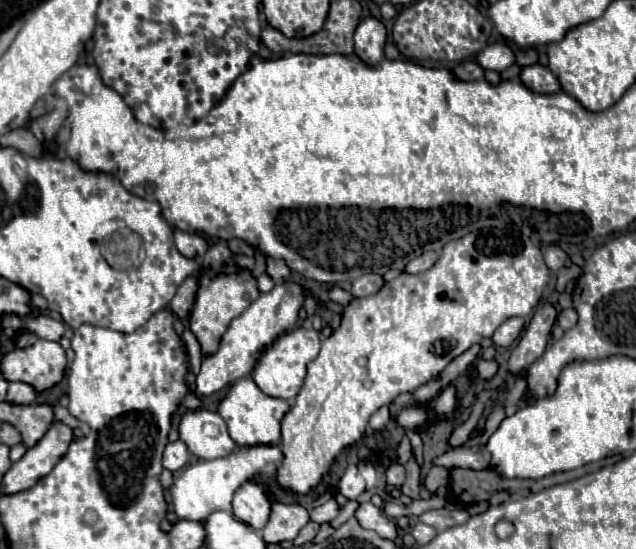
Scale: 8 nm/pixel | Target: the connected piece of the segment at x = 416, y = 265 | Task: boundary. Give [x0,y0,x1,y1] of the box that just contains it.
[406,252,438,274]

